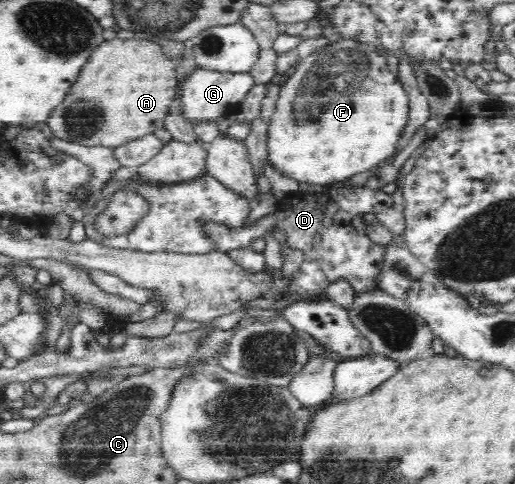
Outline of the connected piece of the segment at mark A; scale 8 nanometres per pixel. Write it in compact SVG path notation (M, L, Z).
M138 37L105 42L105 46L93 52L81 80L47 124L56 138L81 146L117 148L132 139L153 134L164 128L164 120L176 98L174 66L175 59L163 54L154 40Z

